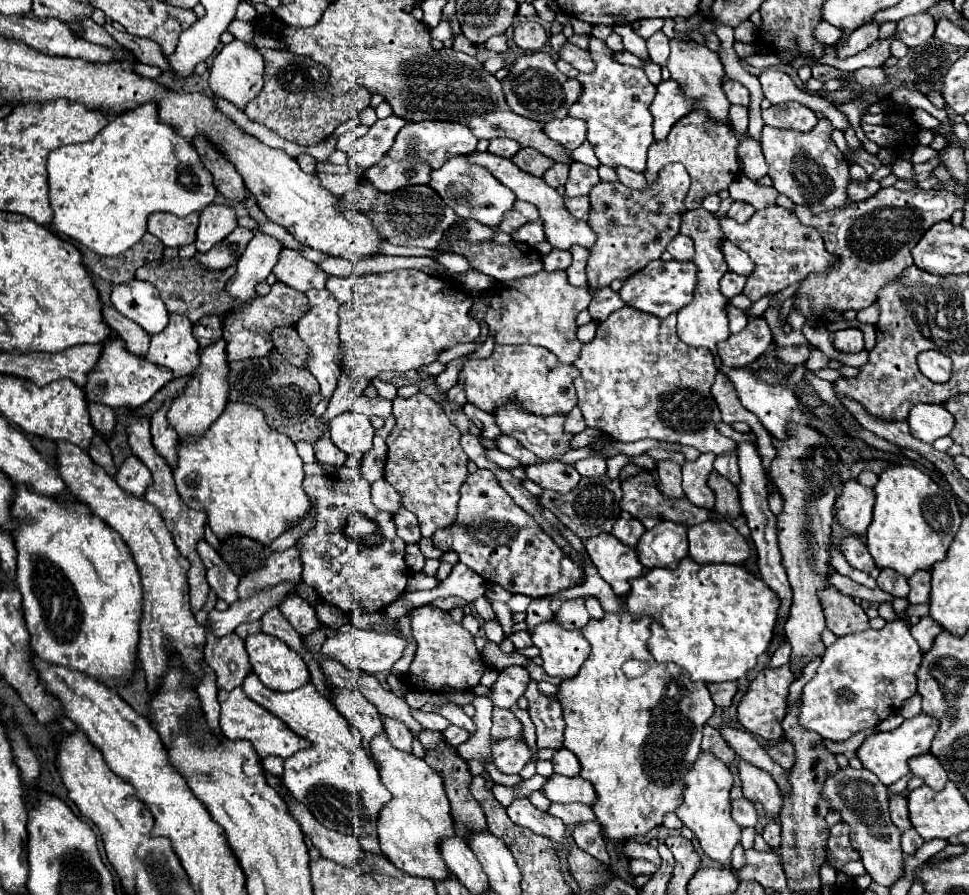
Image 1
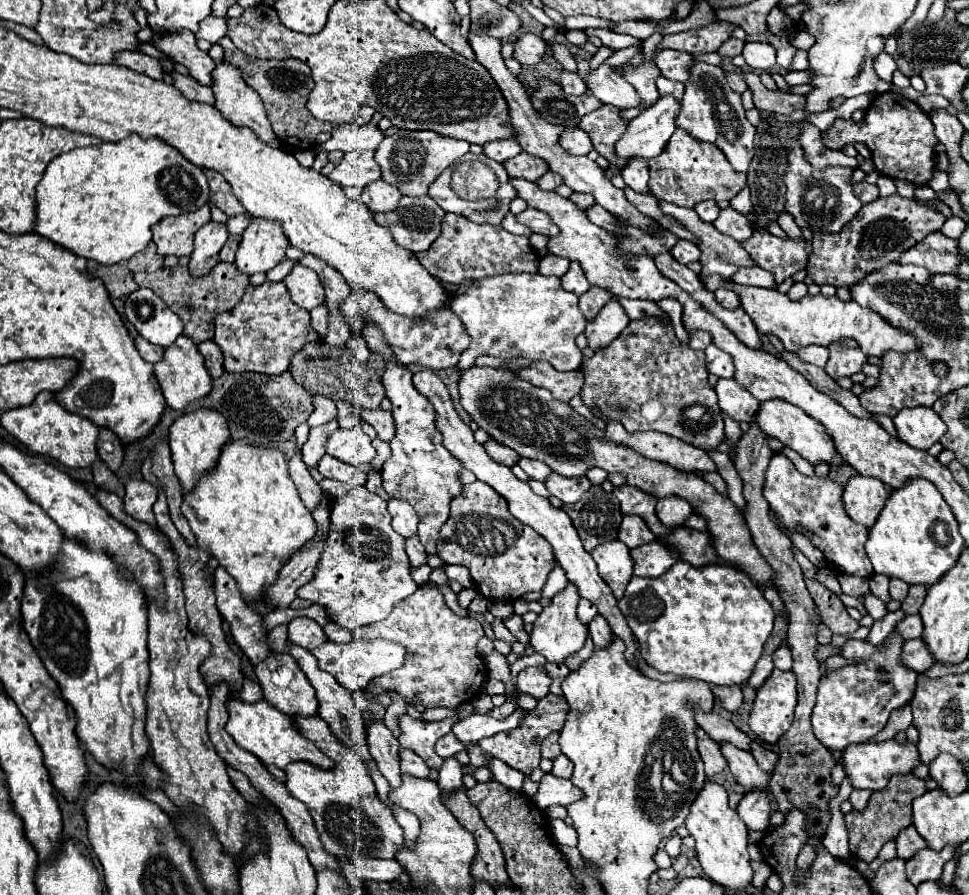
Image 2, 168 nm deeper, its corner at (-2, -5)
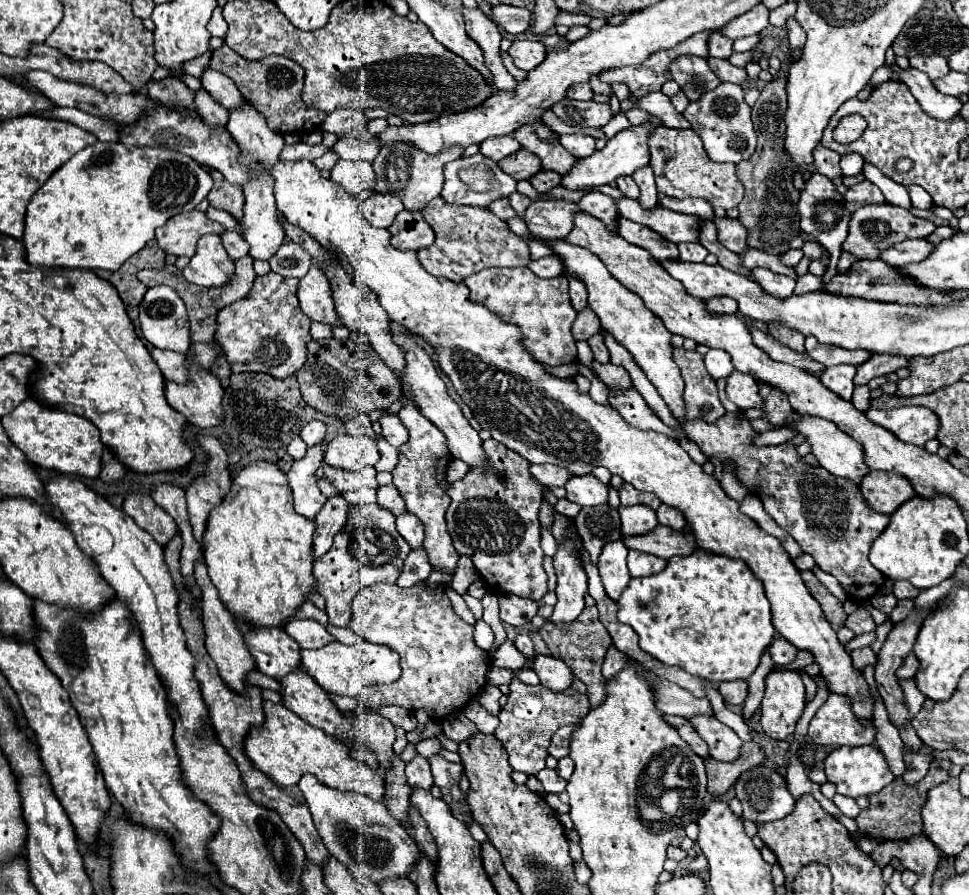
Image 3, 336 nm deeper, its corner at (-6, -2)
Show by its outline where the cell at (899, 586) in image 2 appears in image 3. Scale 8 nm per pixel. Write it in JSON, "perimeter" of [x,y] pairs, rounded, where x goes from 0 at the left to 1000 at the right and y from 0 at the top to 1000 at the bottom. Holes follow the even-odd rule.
{"perimeter":[[[924,649],[922,654],[922,665],[926,669],[944,669],[948,665],[946,656],[942,656],[940,651],[934,651],[934,649]]]}

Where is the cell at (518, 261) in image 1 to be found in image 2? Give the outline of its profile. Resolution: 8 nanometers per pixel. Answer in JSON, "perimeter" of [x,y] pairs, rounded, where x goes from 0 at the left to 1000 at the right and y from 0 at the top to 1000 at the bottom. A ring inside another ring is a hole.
{"perimeter":[[[461,237],[455,246],[455,261],[445,273],[443,279],[428,284],[437,299],[455,315],[474,317],[478,313],[492,313],[509,306],[534,306],[534,304],[554,304],[556,286],[548,277],[544,264],[531,264],[517,253],[490,250],[480,241]]]}

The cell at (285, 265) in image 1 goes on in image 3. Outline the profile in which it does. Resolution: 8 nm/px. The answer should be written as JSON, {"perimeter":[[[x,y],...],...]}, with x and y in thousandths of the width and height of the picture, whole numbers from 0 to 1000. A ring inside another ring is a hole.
{"perimeter":[[[321,296],[319,305],[315,309],[309,312],[309,323],[307,323],[307,332],[309,332],[309,341],[311,347],[321,354],[323,359],[331,359],[337,363],[352,363],[346,345],[344,345],[344,325],[342,318],[335,309],[335,305]]]}

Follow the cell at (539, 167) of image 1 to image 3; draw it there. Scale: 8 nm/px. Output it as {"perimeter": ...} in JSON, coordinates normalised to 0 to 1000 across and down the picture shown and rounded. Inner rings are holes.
{"perimeter":[[[536,166],[534,171],[521,175],[515,180],[517,189],[527,196],[529,200],[548,200],[552,193],[556,193],[558,187],[558,178],[550,171],[546,171],[544,166]]]}

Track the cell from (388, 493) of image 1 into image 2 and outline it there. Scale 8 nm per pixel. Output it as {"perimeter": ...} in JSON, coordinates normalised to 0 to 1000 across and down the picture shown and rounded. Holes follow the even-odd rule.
{"perimeter":[[[406,556],[406,559],[401,559],[401,574],[404,574],[404,588],[410,597],[414,597],[416,601],[424,601],[430,597],[432,579],[430,579],[426,565]]]}

